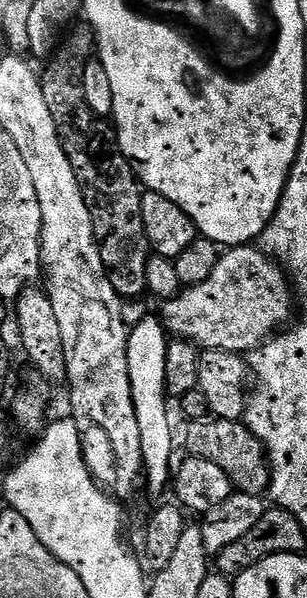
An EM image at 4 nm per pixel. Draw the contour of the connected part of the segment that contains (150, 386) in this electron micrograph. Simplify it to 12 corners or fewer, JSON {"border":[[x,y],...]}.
{"border":[[158,317],[130,328],[126,361],[143,477],[157,499],[173,477],[169,334]]}

